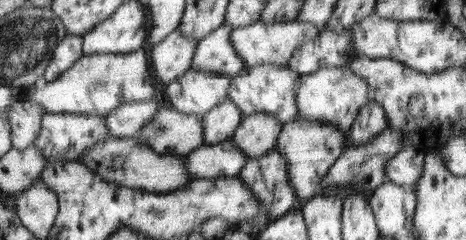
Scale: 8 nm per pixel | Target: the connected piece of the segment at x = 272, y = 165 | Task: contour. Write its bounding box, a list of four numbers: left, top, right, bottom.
[237,148,297,224]

